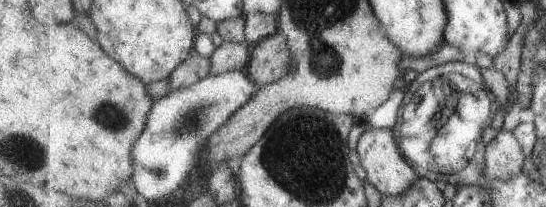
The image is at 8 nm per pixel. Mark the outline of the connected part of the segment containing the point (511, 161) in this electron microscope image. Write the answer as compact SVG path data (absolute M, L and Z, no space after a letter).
M500 129L486 147L486 177L508 182L519 177L525 167L525 152L514 132Z

